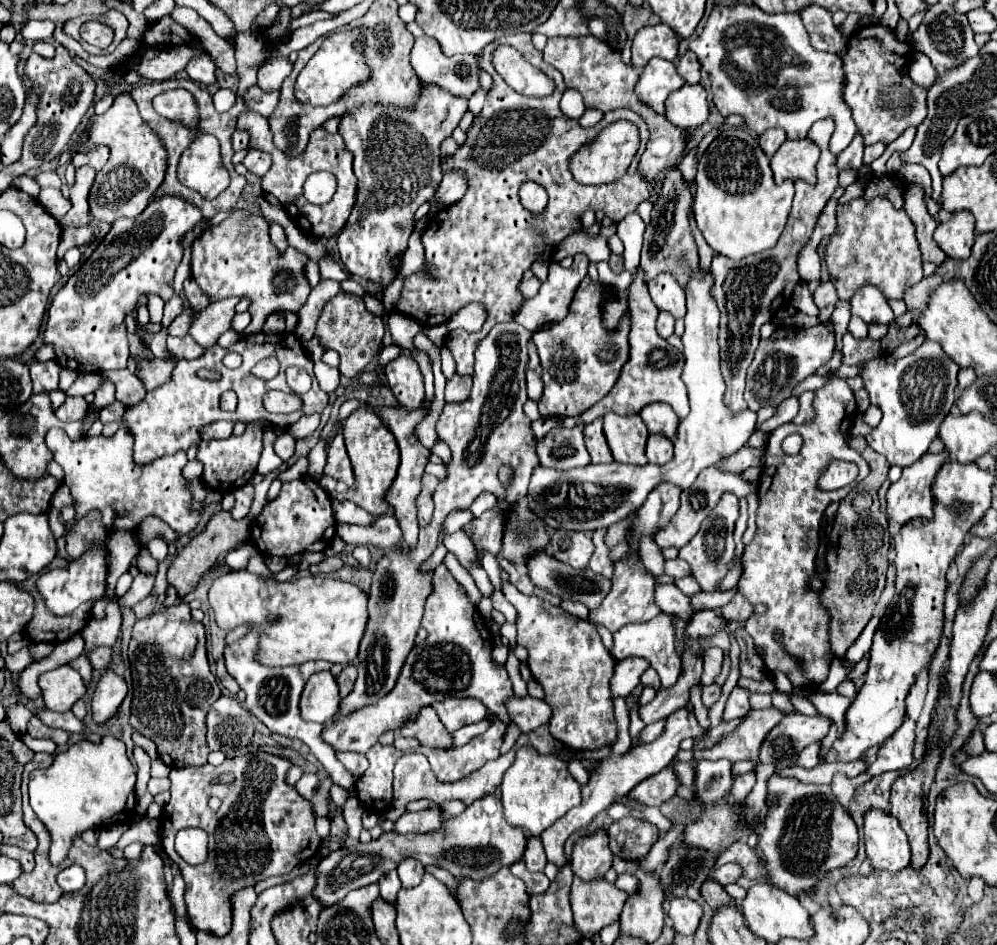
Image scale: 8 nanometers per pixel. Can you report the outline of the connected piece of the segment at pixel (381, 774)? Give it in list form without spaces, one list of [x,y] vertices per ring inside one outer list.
[[[372,746],[366,752],[366,758],[370,762],[368,770],[362,774],[362,778],[356,782],[356,796],[368,810],[384,812],[390,808],[392,798],[392,768],[396,760],[404,752],[396,750],[394,746]]]

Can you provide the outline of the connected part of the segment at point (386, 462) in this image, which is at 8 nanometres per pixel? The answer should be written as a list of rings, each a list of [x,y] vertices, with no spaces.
[[[368,408],[352,412],[344,420],[342,434],[346,438],[346,448],[348,448],[348,456],[352,460],[356,484],[354,484],[354,490],[336,494],[334,498],[338,502],[344,502],[344,500],[356,502],[372,516],[384,516],[386,512],[390,512],[390,506],[386,506],[386,490],[390,490],[390,482],[394,482],[394,474],[398,472],[398,464],[400,464],[398,444],[396,444],[394,436],[384,426],[384,422],[378,418],[378,414]]]

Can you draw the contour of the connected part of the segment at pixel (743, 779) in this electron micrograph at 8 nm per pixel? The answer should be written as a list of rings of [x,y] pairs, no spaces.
[[[748,772],[748,774],[738,776],[738,778],[734,780],[732,790],[730,790],[730,794],[732,794],[734,802],[744,802],[744,800],[746,800],[746,796],[750,794],[750,790],[754,788],[754,784],[756,784],[756,774]]]

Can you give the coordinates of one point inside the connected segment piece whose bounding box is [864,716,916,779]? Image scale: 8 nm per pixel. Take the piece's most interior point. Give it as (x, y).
(896, 753)

